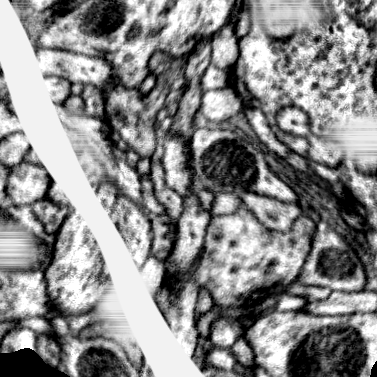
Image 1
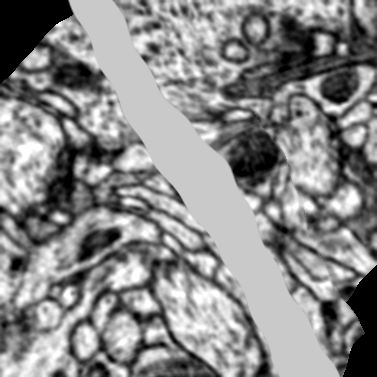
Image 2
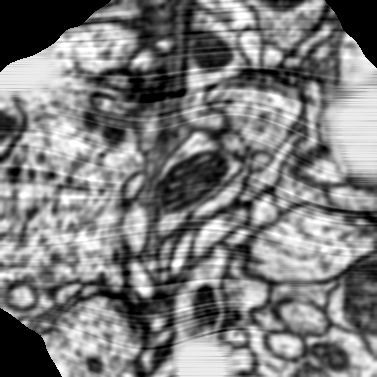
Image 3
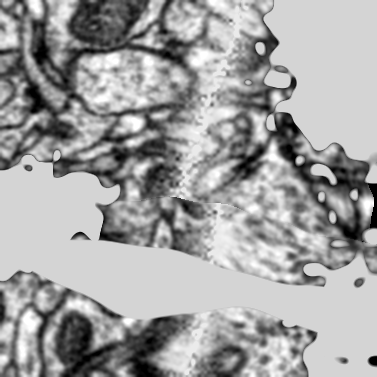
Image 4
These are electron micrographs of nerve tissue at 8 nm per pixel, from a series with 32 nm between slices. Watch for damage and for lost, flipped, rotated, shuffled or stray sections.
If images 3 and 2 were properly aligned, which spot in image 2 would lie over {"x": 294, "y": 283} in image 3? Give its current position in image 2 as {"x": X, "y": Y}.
{"x": 157, "y": 308}

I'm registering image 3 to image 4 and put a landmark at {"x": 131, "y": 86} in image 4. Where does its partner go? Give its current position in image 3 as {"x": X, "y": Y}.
{"x": 294, "y": 247}

